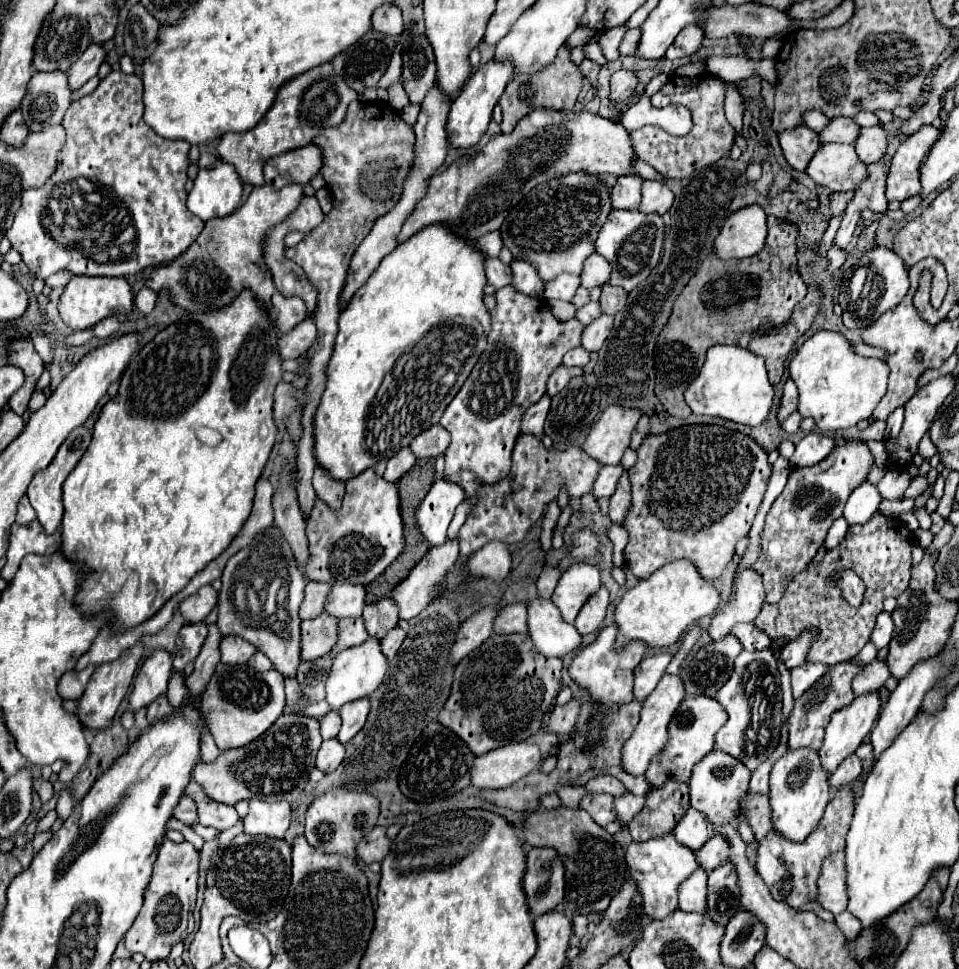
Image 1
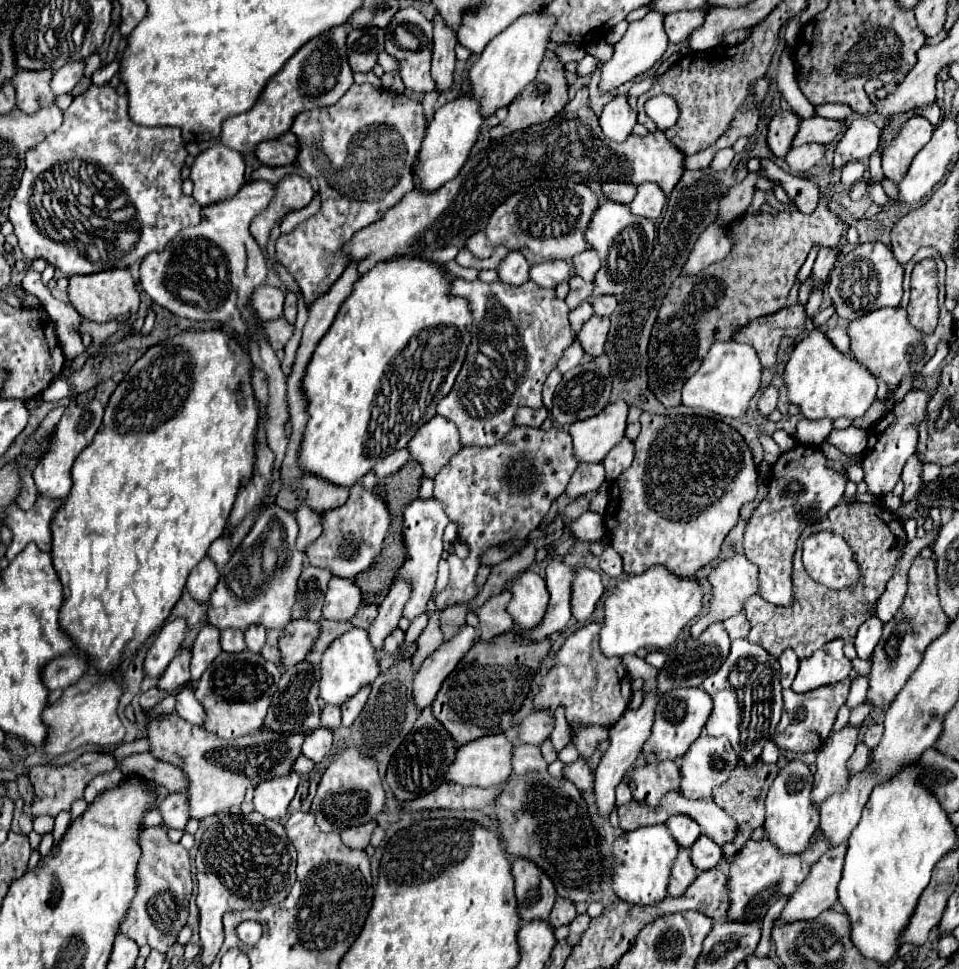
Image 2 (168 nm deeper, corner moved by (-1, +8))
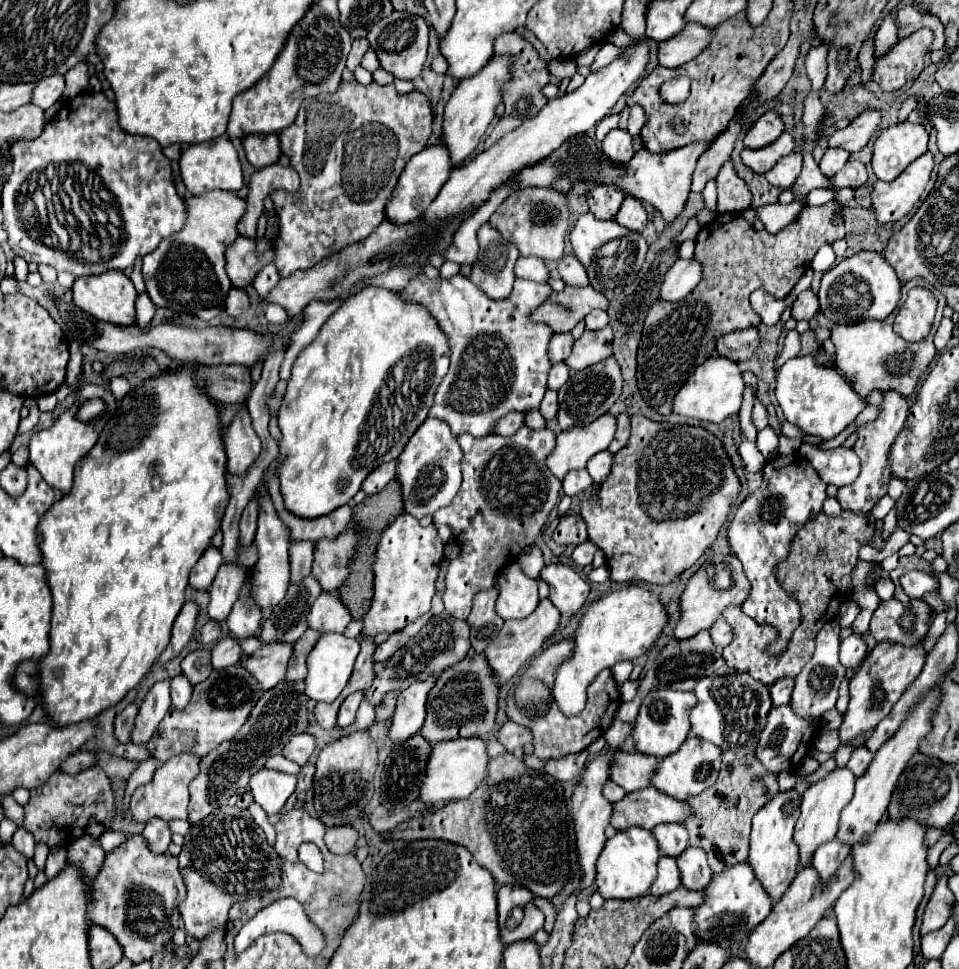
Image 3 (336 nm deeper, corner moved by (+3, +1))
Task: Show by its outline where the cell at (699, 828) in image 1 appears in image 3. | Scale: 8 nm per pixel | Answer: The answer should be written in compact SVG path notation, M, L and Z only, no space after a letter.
M661 824L653 828L653 836L657 838L657 844L661 846L661 854L677 858L687 846L687 830L683 824Z

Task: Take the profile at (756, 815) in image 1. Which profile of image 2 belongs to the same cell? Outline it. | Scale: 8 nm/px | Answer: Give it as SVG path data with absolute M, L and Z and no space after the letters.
M755 761L753 765L739 763L737 769L731 773L729 781L713 793L713 801L715 801L721 809L725 809L725 811L737 821L737 825L739 825L739 833L737 833L735 841L723 849L725 855L733 853L735 849L741 849L743 843L751 837L751 831L757 829L757 827L763 827L763 823L765 823L763 801L765 801L767 789L769 789L769 785L773 783L777 771L779 771L777 765L765 765L765 763L761 763L761 761Z

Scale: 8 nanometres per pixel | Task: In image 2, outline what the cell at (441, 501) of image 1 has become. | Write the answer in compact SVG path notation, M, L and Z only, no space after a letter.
M435 497L429 499L415 499L403 513L403 535L405 535L405 545L407 545L407 559L403 567L397 571L395 579L409 579L413 583L413 593L411 599L405 605L405 617L411 621L415 619L427 605L431 591L435 587L437 579L437 563L443 553L443 529L447 527L449 517L445 515L443 503L437 503Z

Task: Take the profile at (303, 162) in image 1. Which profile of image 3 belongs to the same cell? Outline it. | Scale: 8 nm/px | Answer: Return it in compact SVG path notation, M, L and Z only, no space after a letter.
M249 134L249 138L243 140L243 150L257 170L275 164L281 154L277 134Z

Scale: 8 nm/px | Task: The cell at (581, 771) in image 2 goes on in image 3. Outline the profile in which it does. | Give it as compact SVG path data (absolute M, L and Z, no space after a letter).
M581 750L581 754L569 754L569 758L549 758L543 766L547 774L551 774L555 780L573 780L575 776L581 774L585 760L589 752Z

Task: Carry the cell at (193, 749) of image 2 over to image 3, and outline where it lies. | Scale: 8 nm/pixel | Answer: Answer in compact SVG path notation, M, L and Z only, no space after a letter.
M179 754L169 762L161 764L153 776L153 780L145 786L139 786L131 798L131 814L137 822L149 822L151 818L187 820L187 804L189 804L189 782L199 772L199 758L189 754Z

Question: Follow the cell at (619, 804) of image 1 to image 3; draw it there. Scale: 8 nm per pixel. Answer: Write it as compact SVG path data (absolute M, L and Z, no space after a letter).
M607 780L605 788L603 788L603 796L605 796L609 802L617 802L617 800L621 800L621 798L625 796L625 790L621 790L621 786L617 786L615 782Z

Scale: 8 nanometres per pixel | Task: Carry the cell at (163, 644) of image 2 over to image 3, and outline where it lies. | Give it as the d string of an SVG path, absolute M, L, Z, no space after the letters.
M187 600L173 624L173 632L171 632L171 642L167 646L167 650L161 654L161 662L167 662L169 658L177 656L185 646L187 642L191 640L193 636L193 630L195 630L195 624L197 624L197 614L199 614L199 606L193 602L193 600Z

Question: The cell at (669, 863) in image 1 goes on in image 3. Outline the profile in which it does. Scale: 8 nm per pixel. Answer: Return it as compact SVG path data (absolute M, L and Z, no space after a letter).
M631 826L629 830L621 830L615 836L611 836L597 860L597 876L595 876L595 886L597 892L609 900L609 898L619 898L619 900L631 900L645 896L649 892L649 886L653 884L657 876L657 860L661 852L657 846L657 840L649 830L643 830L639 826Z

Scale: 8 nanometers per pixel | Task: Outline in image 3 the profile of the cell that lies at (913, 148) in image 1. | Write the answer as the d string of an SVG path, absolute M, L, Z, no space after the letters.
M901 122L885 128L875 144L871 166L879 180L891 182L895 180L913 160L927 152L929 134L923 126Z

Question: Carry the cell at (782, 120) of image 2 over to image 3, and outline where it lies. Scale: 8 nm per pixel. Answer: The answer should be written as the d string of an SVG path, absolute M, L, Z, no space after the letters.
M769 110L755 120L751 130L745 134L743 142L747 148L757 150L757 148L763 148L763 146L775 142L781 134L783 134L783 120L779 118L779 114L775 110Z

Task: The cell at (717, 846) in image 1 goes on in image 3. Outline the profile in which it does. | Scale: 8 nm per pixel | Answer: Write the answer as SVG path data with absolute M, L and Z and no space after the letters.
M687 848L681 856L677 856L681 884L687 890L705 890L711 882L711 868L707 864L707 854L701 848Z

